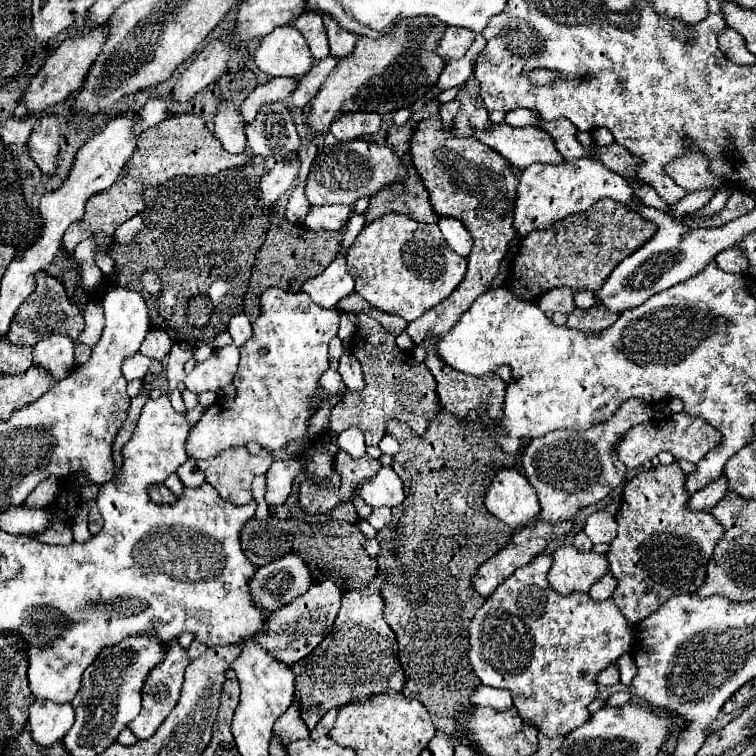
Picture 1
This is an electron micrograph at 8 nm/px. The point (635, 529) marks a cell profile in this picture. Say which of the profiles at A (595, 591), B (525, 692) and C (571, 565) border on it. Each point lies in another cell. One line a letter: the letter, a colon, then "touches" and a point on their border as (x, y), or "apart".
A: touches (615, 582)
B: touches (620, 611)
C: touches (607, 562)

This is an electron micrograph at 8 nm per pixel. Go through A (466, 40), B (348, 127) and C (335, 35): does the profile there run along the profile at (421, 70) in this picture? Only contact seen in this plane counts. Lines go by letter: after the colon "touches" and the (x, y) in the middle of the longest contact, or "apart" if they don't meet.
A: touches (437, 46)
B: touches (353, 111)
C: touches (352, 50)

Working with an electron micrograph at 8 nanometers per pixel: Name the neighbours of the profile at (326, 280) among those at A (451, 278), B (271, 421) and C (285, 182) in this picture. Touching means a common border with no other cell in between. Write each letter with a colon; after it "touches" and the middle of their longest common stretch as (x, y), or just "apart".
A: touches (348, 272)
B: touches (315, 301)
C: apart

